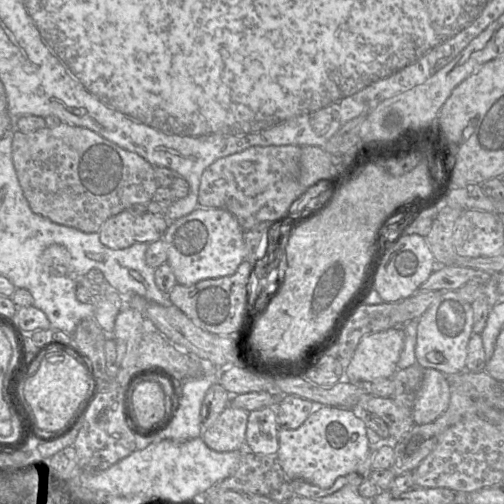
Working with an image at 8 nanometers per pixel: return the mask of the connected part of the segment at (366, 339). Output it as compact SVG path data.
M402 327L363 336L345 369L344 379L354 384L371 384L381 378L391 378L398 370L403 347Z

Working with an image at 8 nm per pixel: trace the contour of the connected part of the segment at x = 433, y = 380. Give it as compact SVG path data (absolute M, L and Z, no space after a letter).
M425 369L412 408L415 425L430 424L447 411L451 387L447 376L436 369Z

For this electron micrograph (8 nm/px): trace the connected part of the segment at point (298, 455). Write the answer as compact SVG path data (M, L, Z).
M316 406L312 412L307 412L306 419L298 429L280 429L278 434L279 449L276 454L281 468L288 480L301 479L320 488L330 488L340 477L354 472L363 462L370 444L367 437L367 426L350 408L331 406Z

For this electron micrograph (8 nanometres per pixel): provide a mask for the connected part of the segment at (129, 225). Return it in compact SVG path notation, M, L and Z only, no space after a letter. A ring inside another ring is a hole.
M127 210L108 218L98 232L101 243L113 250L132 246L136 242L134 219Z

